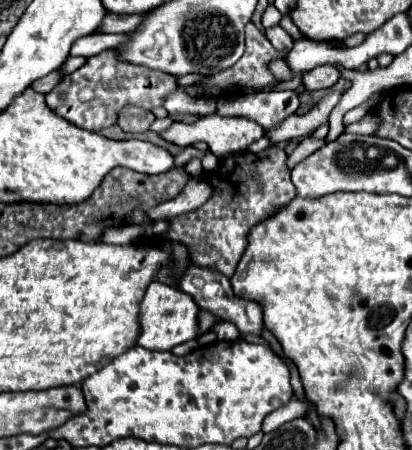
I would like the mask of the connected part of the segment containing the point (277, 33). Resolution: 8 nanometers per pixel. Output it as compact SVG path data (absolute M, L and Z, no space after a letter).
M276 26L276 28L272 28L272 30L266 30L266 38L268 38L270 44L272 44L274 48L278 48L282 54L288 52L288 50L292 50L294 40L292 40L290 34L288 34L284 28L280 28L280 26Z

